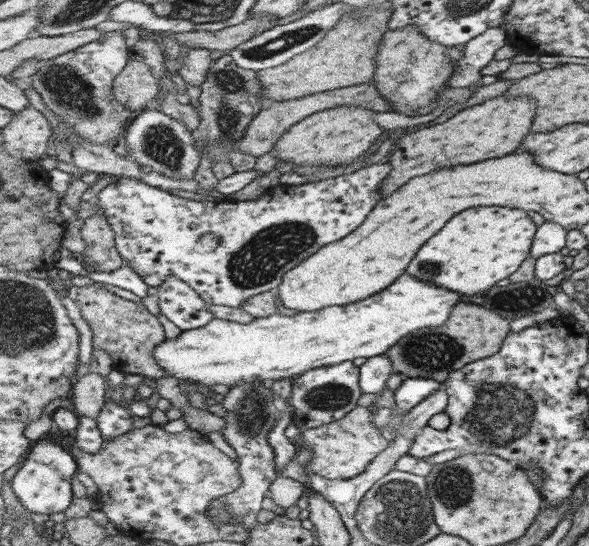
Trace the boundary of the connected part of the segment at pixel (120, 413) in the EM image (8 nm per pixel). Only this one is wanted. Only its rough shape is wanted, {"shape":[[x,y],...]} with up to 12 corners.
{"shape":[[105,397],[95,419],[103,440],[133,429],[128,407]]}

